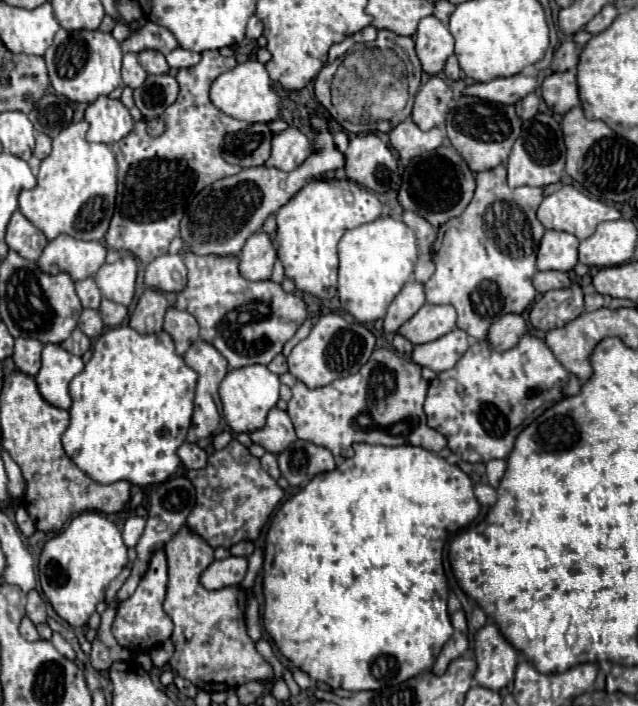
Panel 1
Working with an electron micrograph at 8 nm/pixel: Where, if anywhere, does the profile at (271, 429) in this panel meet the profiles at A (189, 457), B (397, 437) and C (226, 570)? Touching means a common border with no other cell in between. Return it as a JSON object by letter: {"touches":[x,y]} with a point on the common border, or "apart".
{"A":"apart","B":{"touches":[292,423]},"C":"apart"}

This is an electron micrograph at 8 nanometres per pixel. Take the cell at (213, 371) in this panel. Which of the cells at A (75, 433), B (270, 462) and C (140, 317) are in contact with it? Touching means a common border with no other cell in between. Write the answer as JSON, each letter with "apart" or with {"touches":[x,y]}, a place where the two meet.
{"A":{"touches":[194,394]},"B":"apart","C":"apart"}

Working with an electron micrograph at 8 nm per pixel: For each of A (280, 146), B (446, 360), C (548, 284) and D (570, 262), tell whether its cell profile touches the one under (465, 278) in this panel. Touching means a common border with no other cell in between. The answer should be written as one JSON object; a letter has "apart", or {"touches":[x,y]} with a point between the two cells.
{"A":"apart","B":{"touches":[465,332]},"C":{"touches":[533,284]},"D":{"touches":[537,250]}}

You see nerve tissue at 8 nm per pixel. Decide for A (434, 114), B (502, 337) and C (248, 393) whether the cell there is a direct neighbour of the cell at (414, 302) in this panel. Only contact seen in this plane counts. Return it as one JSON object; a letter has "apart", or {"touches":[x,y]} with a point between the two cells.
{"A":"apart","B":"apart","C":"apart"}

